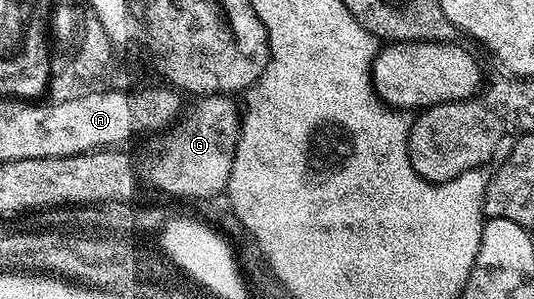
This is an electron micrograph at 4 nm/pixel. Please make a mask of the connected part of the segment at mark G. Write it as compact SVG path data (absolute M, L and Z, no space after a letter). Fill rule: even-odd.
M225 93L199 97L169 132L151 139L140 161L143 183L145 180L148 185L180 198L200 200L225 193L241 126L240 108L233 100L231 95Z

